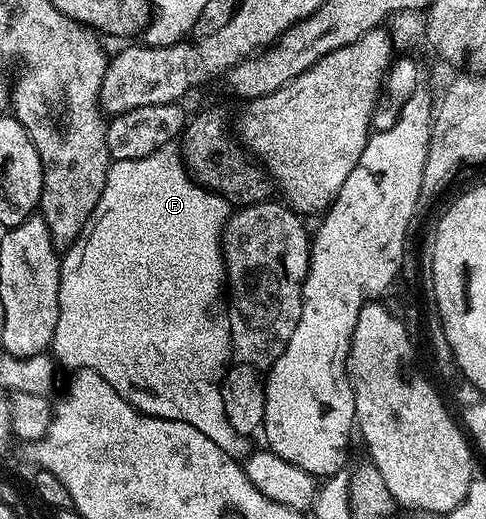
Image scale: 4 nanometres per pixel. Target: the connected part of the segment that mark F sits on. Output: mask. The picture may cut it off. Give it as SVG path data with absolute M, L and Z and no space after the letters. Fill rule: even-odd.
M174 145L162 146L157 152L137 160L112 161L105 180L105 188L101 192L101 200L97 200L97 208L93 208L89 216L85 233L72 246L66 247L59 263L59 311L57 328L53 332L49 350L62 365L64 362L67 366L79 366L75 368L80 371L101 375L130 406L136 406L143 414L193 424L193 428L197 428L197 432L205 432L205 436L209 436L209 440L213 440L213 444L217 444L221 452L225 452L230 458L243 460L249 453L248 439L239 435L233 424L229 424L227 417L221 413L223 408L221 379L233 358L221 239L223 225L227 223L232 213L232 207L223 195L207 190L189 177L187 167L183 165L181 155Z

